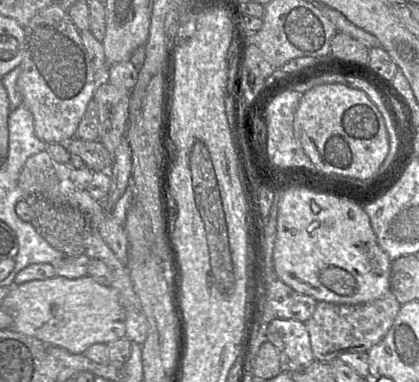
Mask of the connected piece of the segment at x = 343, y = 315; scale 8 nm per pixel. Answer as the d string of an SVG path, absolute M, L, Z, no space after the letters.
M392 292L372 302L357 305L318 301L313 314L304 322L314 359L331 362L344 353L368 352L387 334L400 307Z

